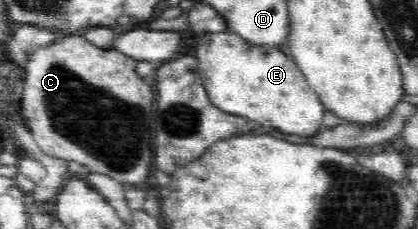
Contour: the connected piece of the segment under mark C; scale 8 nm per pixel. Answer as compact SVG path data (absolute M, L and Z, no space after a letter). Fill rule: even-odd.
M68 35L55 40L47 47L37 48L28 55L24 65L26 77L18 113L32 133L37 147L49 157L75 161L85 165L90 173L107 175L117 183L139 185L151 173L151 109L153 89L136 74L137 59L121 51L103 49L93 45L83 36Z

